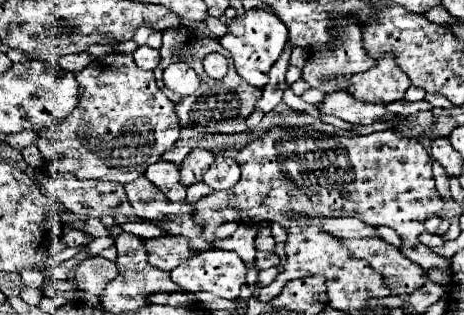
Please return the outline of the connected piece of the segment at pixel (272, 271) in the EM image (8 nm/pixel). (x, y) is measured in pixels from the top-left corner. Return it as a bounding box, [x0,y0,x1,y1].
[249,268,279,290]

